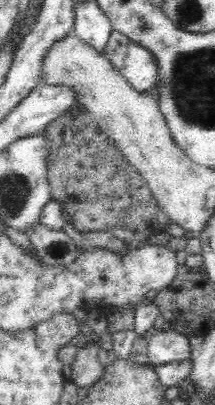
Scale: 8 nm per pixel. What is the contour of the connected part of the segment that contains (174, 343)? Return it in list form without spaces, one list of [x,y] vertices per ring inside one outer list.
[[[170,329],[159,331],[145,339],[148,346],[149,366],[195,362],[196,351],[191,347],[189,337],[186,335]]]

